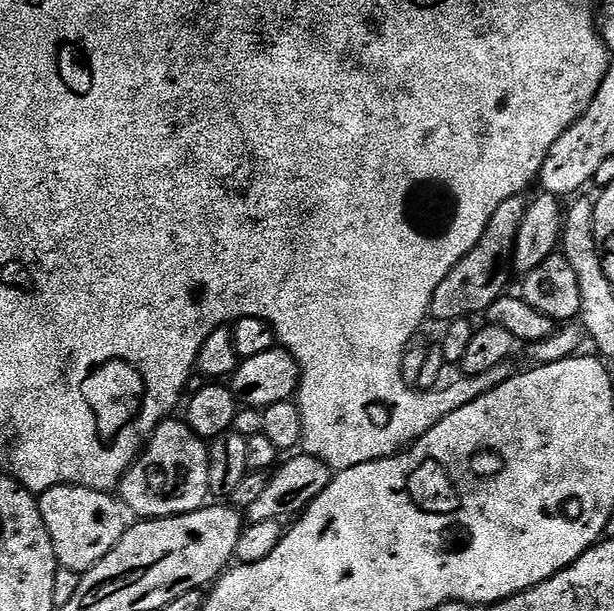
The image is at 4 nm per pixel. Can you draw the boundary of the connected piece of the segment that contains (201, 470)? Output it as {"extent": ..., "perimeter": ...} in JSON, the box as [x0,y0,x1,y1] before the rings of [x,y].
{"extent":[119,417,210,520],"perimeter":[[[177,417],[164,419],[156,427],[152,437],[145,444],[145,450],[137,456],[137,462],[130,467],[119,484],[120,502],[130,512],[133,510],[137,514],[138,520],[166,519],[172,515],[186,515],[206,506],[207,500],[210,498],[209,449],[206,440],[200,439],[189,427],[188,422],[178,419]]]}

